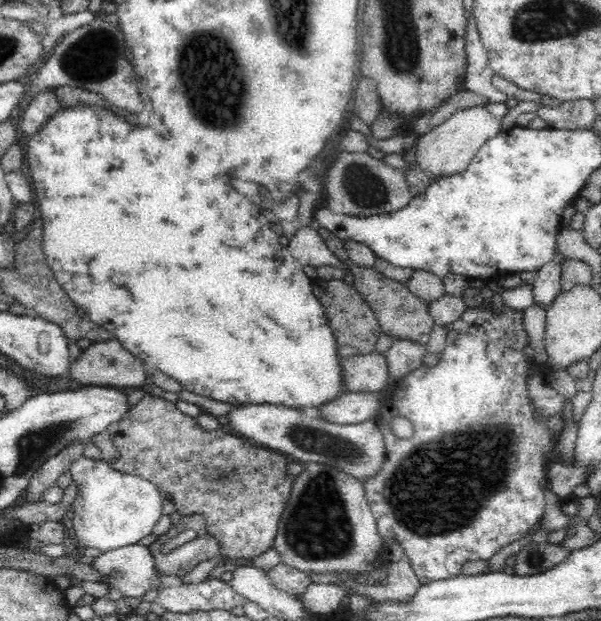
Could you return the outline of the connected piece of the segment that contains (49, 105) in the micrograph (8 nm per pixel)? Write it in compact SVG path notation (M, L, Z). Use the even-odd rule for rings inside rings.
M47 90L37 95L28 103L27 108L22 112L20 119L21 123L16 128L16 134L20 137L30 137L39 130L39 126L57 112L60 104L55 99L53 90Z

